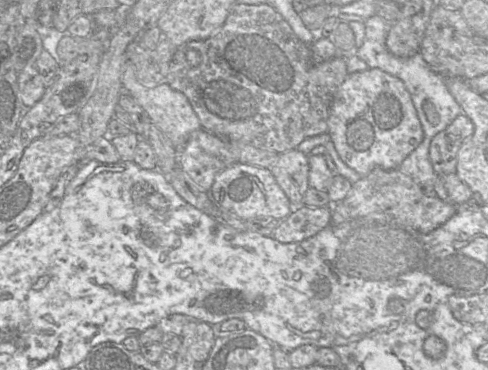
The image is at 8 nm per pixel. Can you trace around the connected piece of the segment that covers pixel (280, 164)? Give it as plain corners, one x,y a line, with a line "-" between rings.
297,148
281,153
270,170
288,197
292,211
304,206
309,188
309,156

